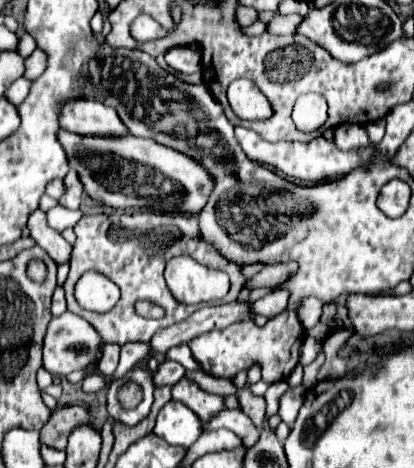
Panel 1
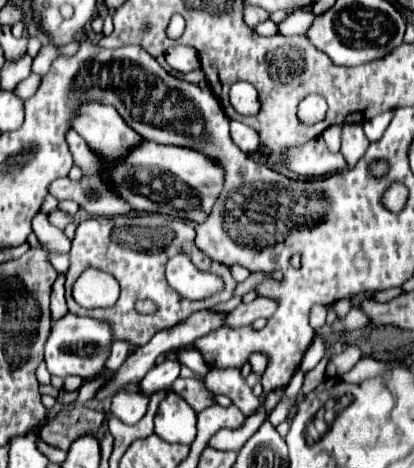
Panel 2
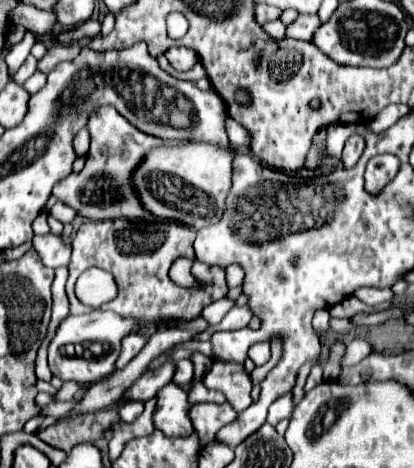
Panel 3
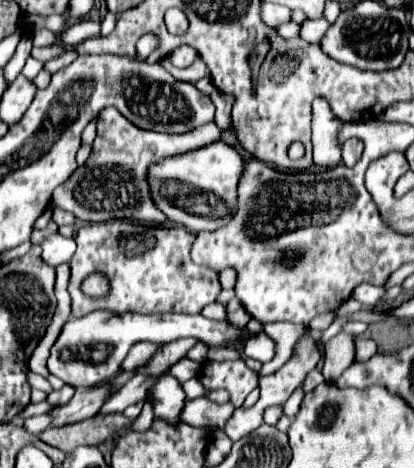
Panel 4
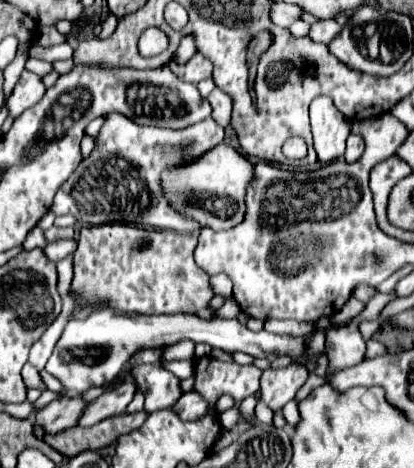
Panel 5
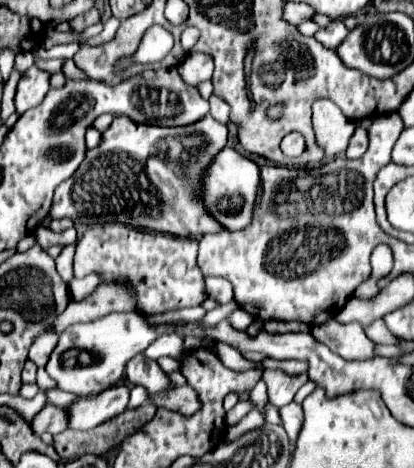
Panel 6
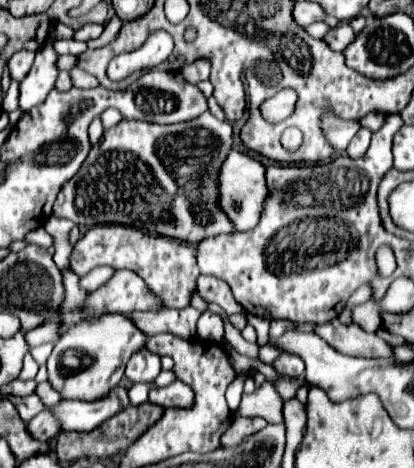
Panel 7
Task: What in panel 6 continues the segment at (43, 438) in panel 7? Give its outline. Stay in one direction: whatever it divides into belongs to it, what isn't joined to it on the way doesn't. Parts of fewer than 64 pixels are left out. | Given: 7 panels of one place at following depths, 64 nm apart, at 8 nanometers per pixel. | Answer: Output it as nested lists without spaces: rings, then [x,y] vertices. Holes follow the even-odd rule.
[[[46,404],[32,420],[32,430],[36,434],[60,434],[68,428],[68,406],[54,406]]]

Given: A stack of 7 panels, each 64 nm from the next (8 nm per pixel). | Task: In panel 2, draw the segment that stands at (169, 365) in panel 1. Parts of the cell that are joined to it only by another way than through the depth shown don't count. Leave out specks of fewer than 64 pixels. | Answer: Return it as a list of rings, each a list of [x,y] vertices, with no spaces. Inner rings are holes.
[[[164,360],[162,364],[154,366],[142,380],[142,392],[152,394],[160,388],[170,388],[172,382],[180,376],[180,362],[178,360]]]

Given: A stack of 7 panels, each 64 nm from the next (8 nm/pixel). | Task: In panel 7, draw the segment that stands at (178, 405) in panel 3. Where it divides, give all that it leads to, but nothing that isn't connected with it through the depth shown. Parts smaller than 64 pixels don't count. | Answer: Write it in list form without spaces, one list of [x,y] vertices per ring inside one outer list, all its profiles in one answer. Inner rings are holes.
[[[146,348],[136,352],[126,366],[126,378],[130,382],[150,382],[152,384],[158,374],[160,374],[160,356],[148,352]]]

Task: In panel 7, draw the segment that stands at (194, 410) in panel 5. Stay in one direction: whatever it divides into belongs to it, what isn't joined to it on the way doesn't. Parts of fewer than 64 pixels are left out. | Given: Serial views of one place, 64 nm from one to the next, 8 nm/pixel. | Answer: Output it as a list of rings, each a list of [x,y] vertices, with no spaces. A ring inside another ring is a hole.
[[[174,382],[166,388],[152,388],[150,402],[162,408],[192,408],[194,392],[184,382]]]

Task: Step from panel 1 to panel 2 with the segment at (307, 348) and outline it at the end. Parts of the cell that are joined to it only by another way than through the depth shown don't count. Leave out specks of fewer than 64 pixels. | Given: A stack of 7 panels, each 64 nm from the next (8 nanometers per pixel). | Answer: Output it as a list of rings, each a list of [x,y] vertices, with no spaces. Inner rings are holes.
[[[315,336],[312,344],[303,356],[299,369],[306,374],[306,372],[309,372],[316,366],[316,364],[318,364],[324,355],[325,347],[323,340],[319,336]]]

